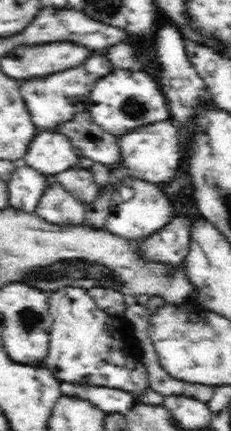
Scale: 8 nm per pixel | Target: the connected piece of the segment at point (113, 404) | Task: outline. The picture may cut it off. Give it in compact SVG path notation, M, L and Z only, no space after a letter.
M60 381L60 389L62 389L64 395L82 397L86 401L92 401L98 409L101 409L105 413L121 413L124 415L126 410L135 401L127 391L111 387L96 385L86 385L84 387L80 383Z

